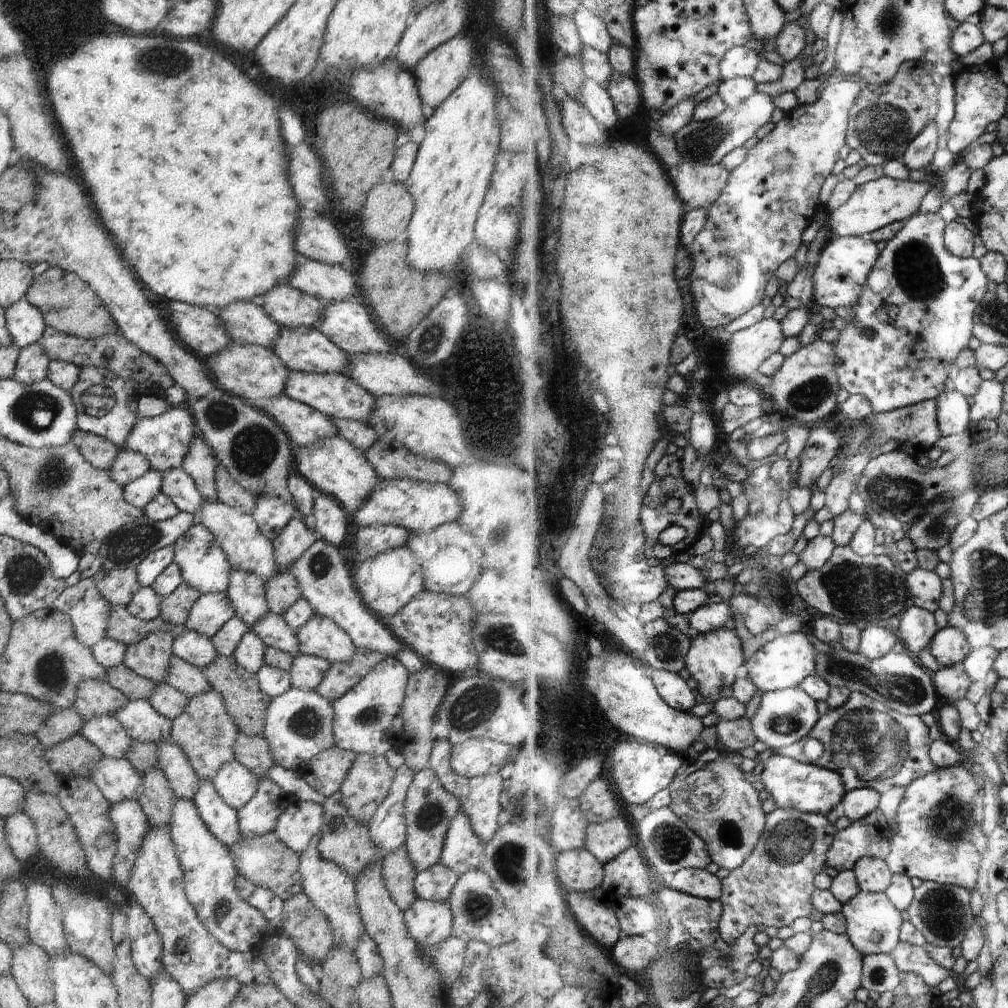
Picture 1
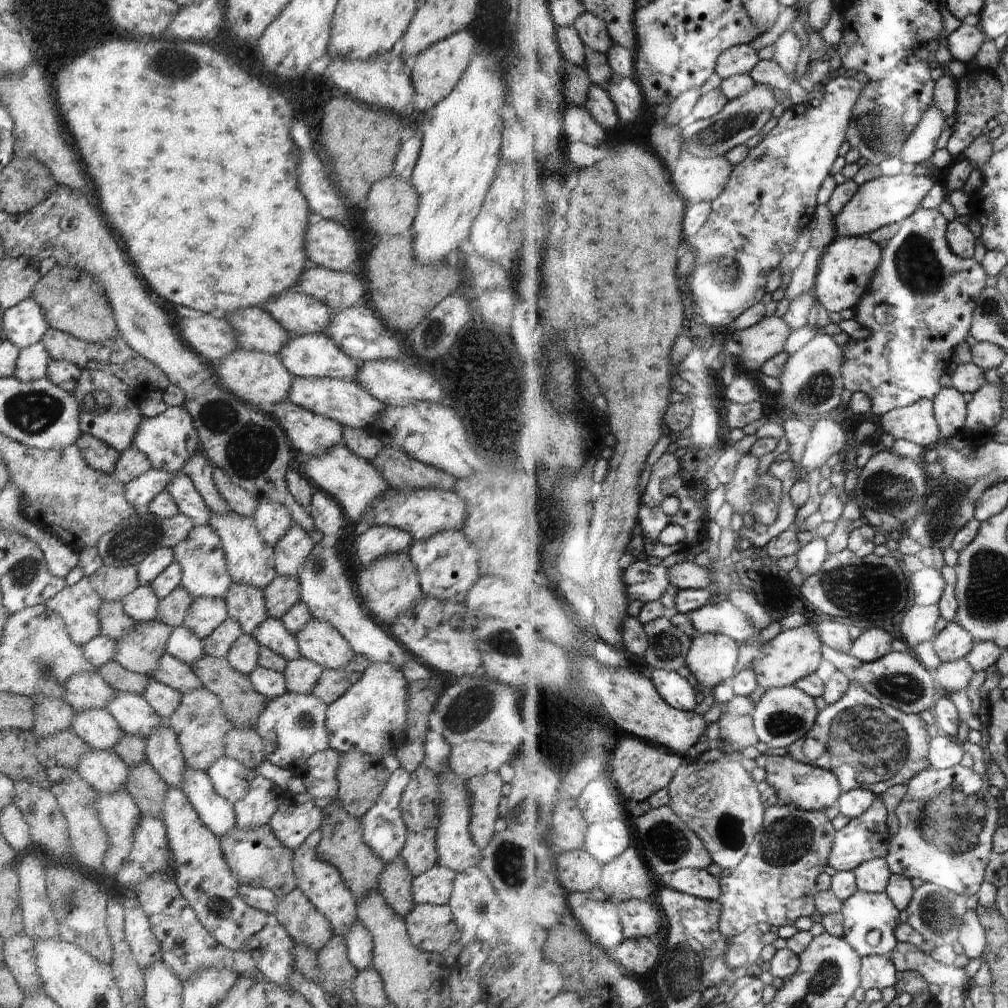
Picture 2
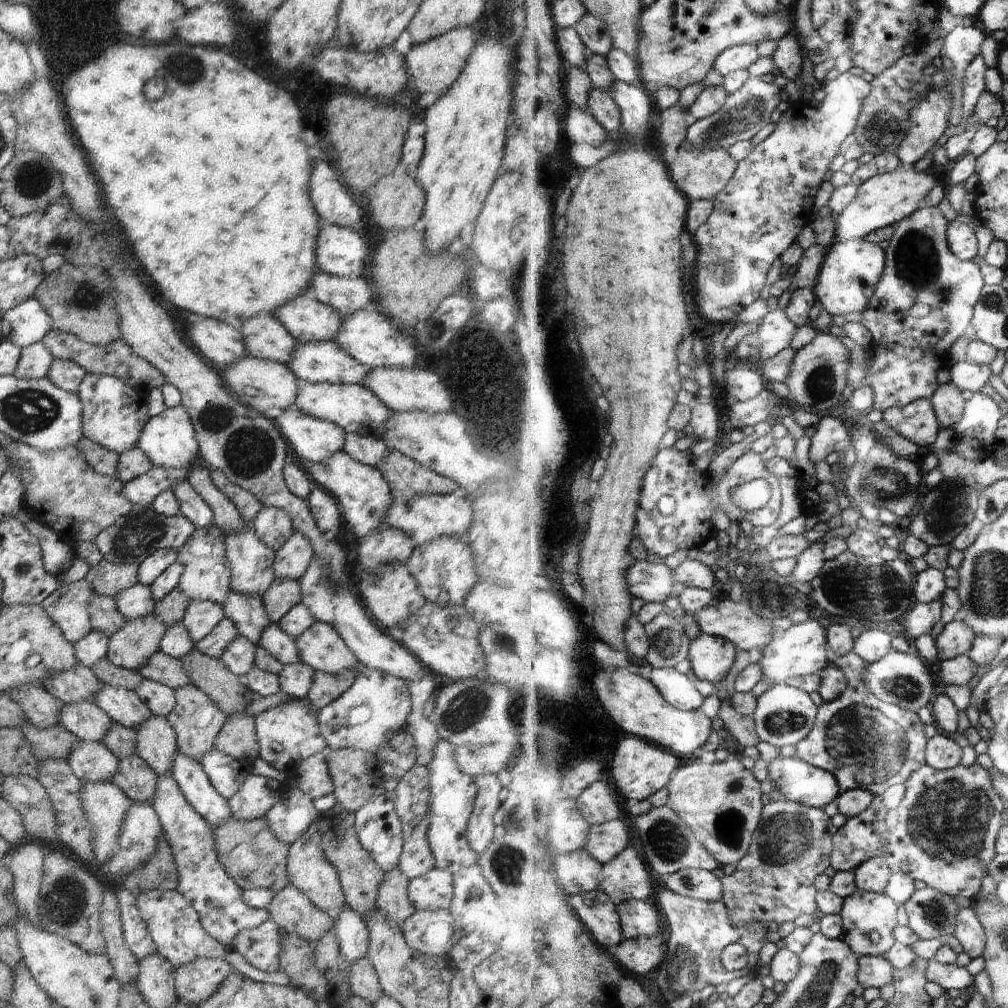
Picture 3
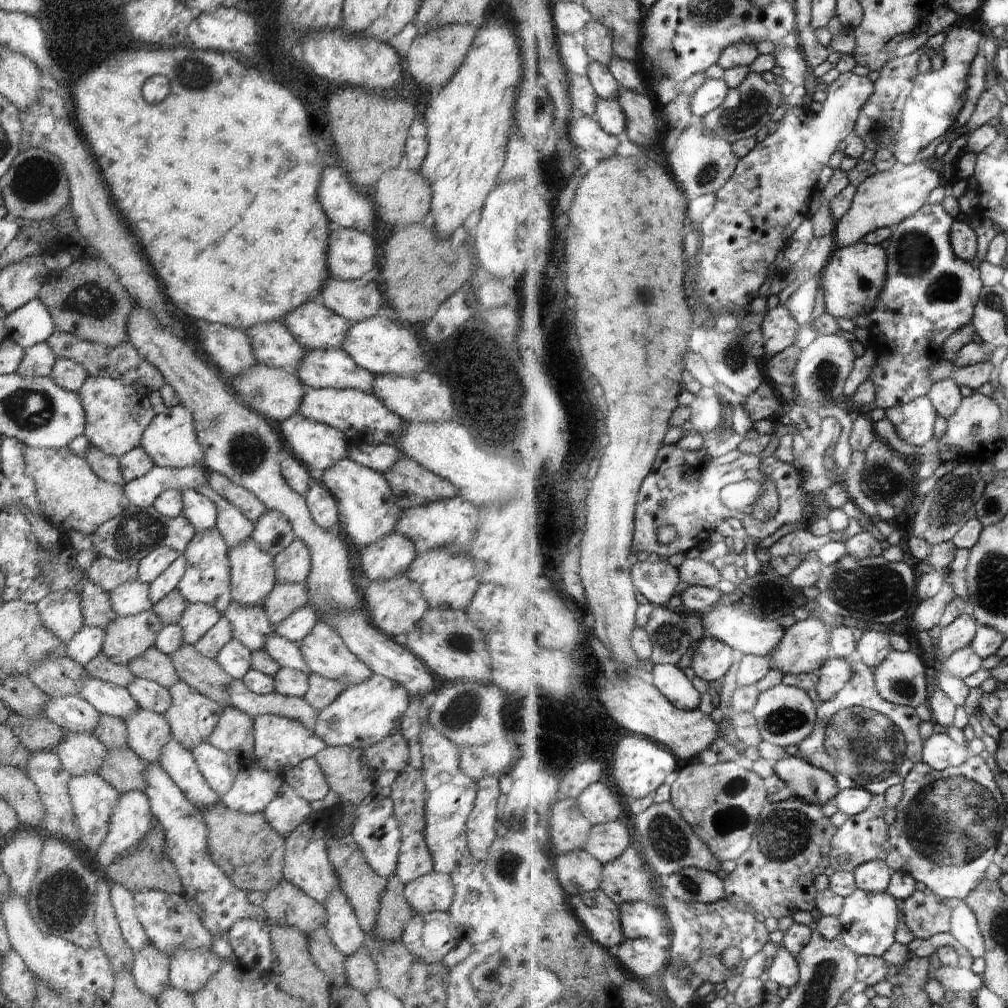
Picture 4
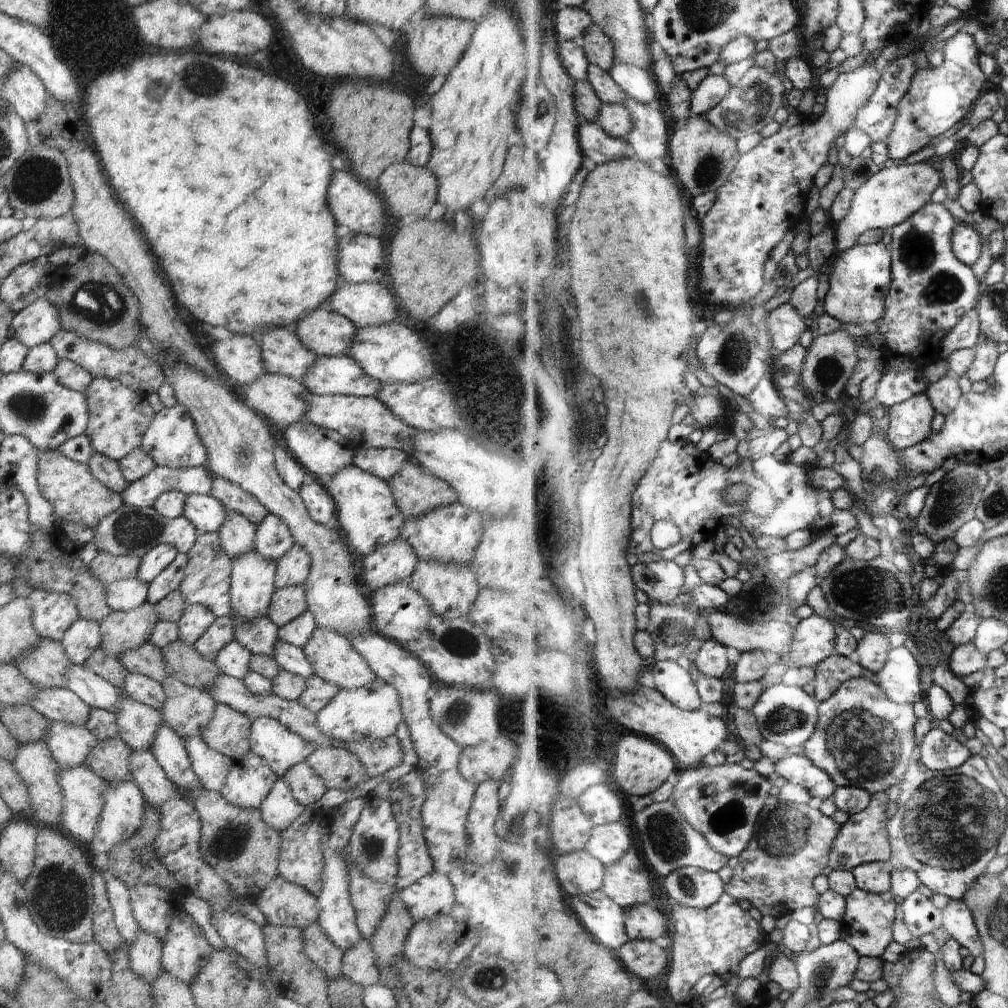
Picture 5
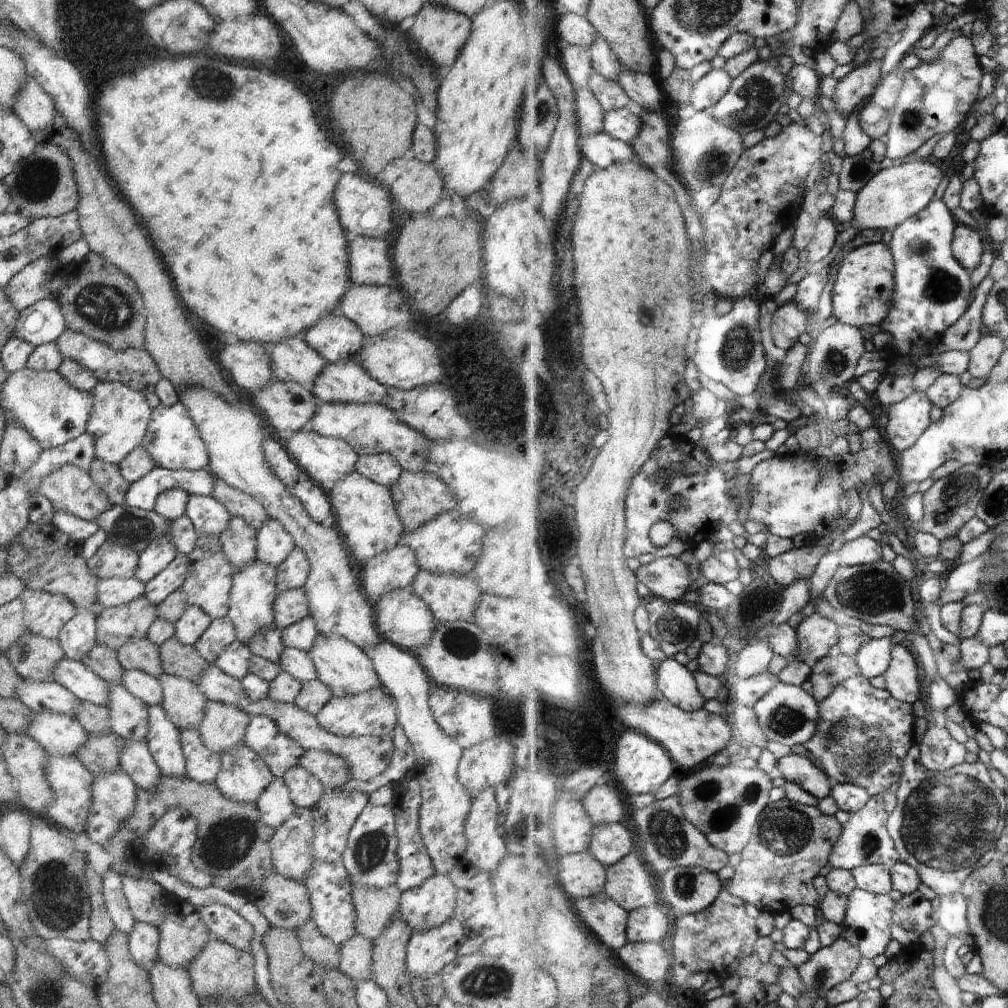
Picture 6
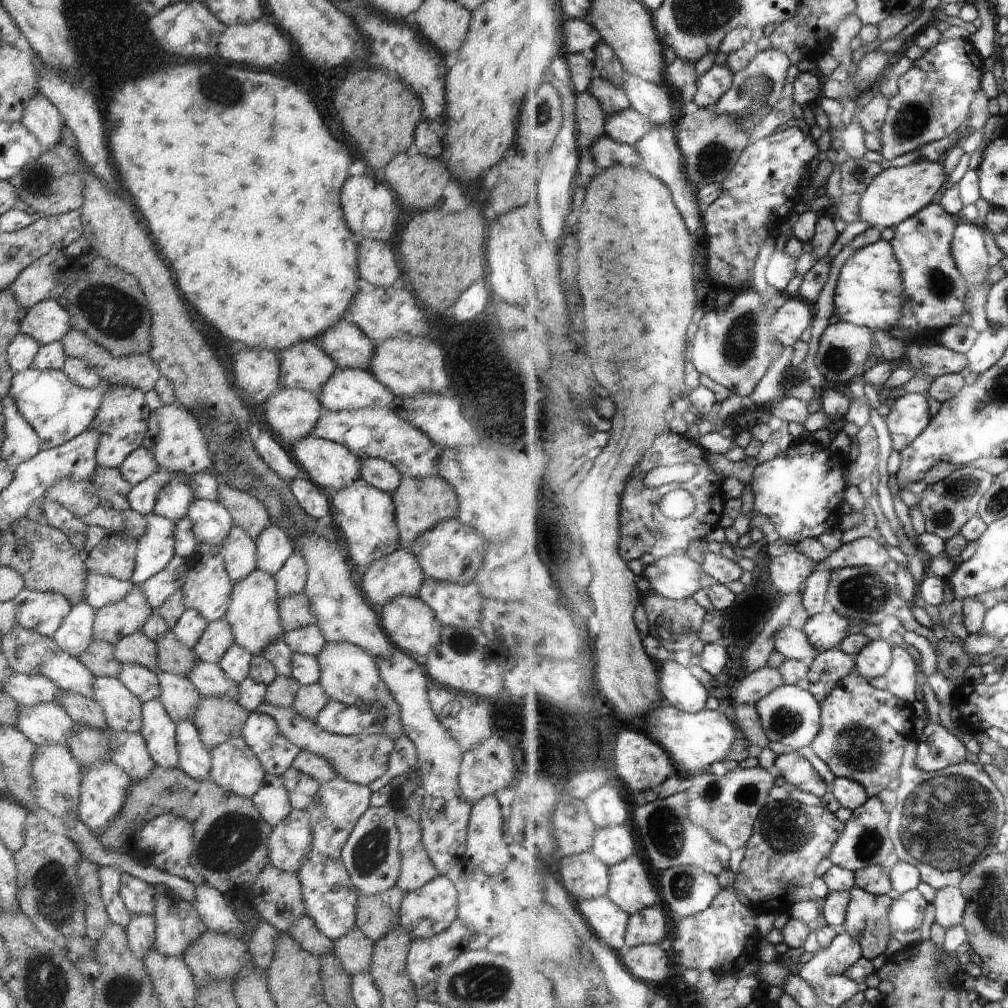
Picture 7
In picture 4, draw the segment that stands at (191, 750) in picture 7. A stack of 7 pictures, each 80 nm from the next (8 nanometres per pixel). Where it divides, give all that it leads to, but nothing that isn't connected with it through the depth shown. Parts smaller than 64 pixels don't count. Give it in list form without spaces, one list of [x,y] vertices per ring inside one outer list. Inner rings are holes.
[[[200,743],[190,751],[208,786],[220,797],[232,788],[236,775],[241,769],[240,758],[226,754],[210,743]]]

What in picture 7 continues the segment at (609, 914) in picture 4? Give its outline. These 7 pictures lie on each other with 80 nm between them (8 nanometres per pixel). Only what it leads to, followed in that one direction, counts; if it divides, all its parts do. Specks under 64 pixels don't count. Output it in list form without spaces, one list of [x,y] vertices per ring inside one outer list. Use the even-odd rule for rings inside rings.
[[[609,895],[581,902],[578,907],[596,934],[604,938],[612,948],[622,950],[626,946],[626,930],[630,926],[628,920],[631,920],[631,914]]]

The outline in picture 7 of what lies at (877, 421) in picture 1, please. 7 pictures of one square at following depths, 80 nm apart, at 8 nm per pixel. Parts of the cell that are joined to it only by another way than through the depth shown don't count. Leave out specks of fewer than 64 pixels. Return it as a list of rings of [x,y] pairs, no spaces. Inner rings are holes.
[[[928,393],[906,394],[891,404],[891,413],[886,418],[889,431],[893,440],[893,447],[899,453],[902,453],[910,444],[913,444],[932,423],[930,404],[928,402]]]

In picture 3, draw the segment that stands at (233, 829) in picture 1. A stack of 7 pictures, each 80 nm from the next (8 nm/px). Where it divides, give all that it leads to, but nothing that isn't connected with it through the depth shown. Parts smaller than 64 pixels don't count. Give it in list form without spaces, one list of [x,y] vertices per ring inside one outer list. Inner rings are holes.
[[[177,750],[173,758],[171,777],[190,806],[212,828],[232,818],[228,801],[218,794],[198,761]]]

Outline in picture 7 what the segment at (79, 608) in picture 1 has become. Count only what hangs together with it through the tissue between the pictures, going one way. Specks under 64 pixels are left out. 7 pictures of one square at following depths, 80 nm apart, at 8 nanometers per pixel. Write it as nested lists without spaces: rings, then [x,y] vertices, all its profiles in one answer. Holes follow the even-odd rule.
[[[26,588],[13,601],[17,606],[17,624],[50,638],[53,638],[73,607],[60,593]]]

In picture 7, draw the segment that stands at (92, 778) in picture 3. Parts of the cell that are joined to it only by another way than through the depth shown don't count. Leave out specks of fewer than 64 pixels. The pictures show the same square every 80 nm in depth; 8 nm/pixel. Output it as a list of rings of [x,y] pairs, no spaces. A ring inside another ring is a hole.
[[[48,702],[36,706],[18,706],[16,728],[32,744],[65,744],[74,734],[74,722],[63,708]]]

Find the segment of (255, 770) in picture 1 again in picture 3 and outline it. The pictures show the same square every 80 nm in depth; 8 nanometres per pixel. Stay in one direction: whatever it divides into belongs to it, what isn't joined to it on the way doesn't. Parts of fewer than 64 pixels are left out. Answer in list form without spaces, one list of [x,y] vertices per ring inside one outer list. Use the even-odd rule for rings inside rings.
[[[242,713],[228,717],[215,740],[215,748],[239,761],[252,762],[260,757],[255,717]]]

